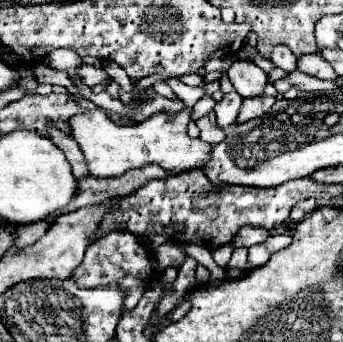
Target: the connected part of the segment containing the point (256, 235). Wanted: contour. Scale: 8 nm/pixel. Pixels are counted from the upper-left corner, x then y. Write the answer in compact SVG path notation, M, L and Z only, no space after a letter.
M242 227L238 233L236 233L236 237L232 239L232 247L252 247L252 245L256 245L256 243L262 243L262 241L266 241L270 235L268 235L268 231L266 229L262 229L262 227Z

